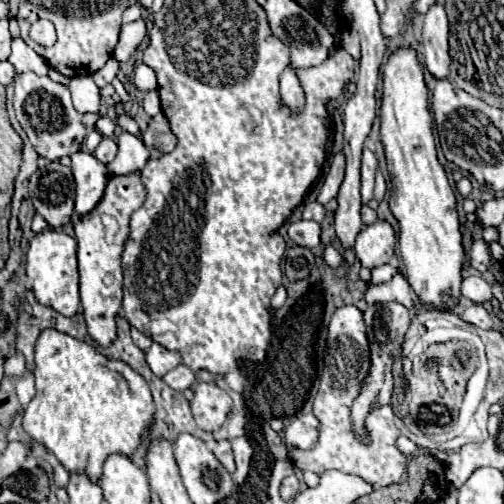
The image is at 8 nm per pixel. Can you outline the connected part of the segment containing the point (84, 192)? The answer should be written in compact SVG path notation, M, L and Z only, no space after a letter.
M78 151L70 155L72 173L76 179L76 207L74 217L84 217L84 213L92 213L96 201L104 195L104 185L108 183L106 165L102 165L92 153Z

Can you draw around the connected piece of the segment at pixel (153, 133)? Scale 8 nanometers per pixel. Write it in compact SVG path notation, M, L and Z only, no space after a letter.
M158 113L156 117L150 119L148 129L142 135L142 141L148 149L156 149L160 153L170 153L176 147L176 135L170 129L168 119L164 117L164 113Z

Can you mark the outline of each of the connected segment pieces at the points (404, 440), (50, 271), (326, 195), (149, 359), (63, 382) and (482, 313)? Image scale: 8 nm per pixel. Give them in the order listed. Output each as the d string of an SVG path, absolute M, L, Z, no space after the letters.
M400 435L400 437L396 439L396 447L398 447L406 457L410 457L410 455L416 455L416 453L418 453L416 443L414 443L414 441L410 441L410 439L408 439L408 437L404 437L404 435Z
M44 229L34 235L26 251L26 277L32 281L32 293L40 305L52 307L64 317L74 317L80 311L78 295L78 261L76 261L76 241L54 229Z
M342 153L334 155L332 163L330 163L330 171L328 175L324 177L324 183L322 183L322 189L318 193L318 203L320 205L326 205L330 199L334 199L338 195L338 189L340 189L340 183L344 179L344 167L346 167L346 159Z
M152 343L150 349L146 351L146 363L150 365L154 375L164 377L164 373L168 373L168 369L174 369L176 365L182 363L182 357L178 351L168 351L160 343Z
M46 329L38 337L34 379L36 395L24 411L24 431L34 441L42 443L52 455L56 455L56 459L68 469L68 473L84 473L92 483L102 477L102 465L106 457L112 453L132 455L140 447L142 435L150 431L150 425L154 421L154 401L148 383L138 373L134 373L126 363L106 359L92 345L56 329Z
M470 305L464 313L462 313L462 319L480 327L480 329L492 329L492 319L488 315L488 311L482 307L482 305Z

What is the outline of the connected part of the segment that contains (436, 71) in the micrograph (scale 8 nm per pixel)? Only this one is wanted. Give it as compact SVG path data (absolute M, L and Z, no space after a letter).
M432 5L426 13L422 29L422 47L426 69L436 79L444 79L450 69L450 55L448 55L448 19L442 5Z

